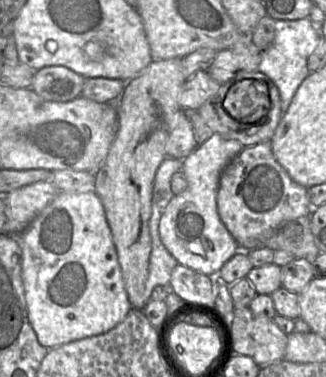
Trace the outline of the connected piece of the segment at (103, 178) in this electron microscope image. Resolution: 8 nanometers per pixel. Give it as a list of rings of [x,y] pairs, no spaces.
[[[182,59],[152,61],[149,66],[128,81],[115,102],[118,113],[118,129],[102,165],[94,172],[94,191],[99,196],[106,214],[113,242],[117,251],[118,262],[132,308],[143,309],[143,292],[148,277],[151,237],[149,219],[151,216],[151,199],[156,171],[166,158],[165,144],[171,130],[171,122],[178,105],[178,95],[186,81],[182,71]]]

